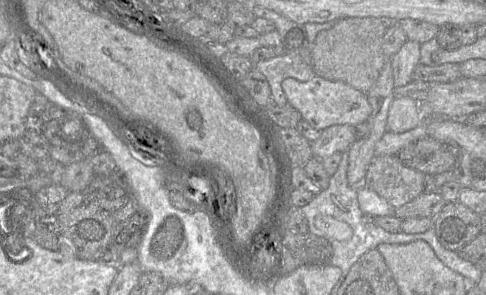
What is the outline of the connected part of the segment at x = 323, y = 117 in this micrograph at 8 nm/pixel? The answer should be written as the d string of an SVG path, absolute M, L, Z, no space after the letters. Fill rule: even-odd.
M314 75L306 82L286 78L282 81L282 89L286 95L287 103L298 110L302 119L317 130L340 124L355 126L368 120L372 113L366 93L344 82L330 81L318 75Z

